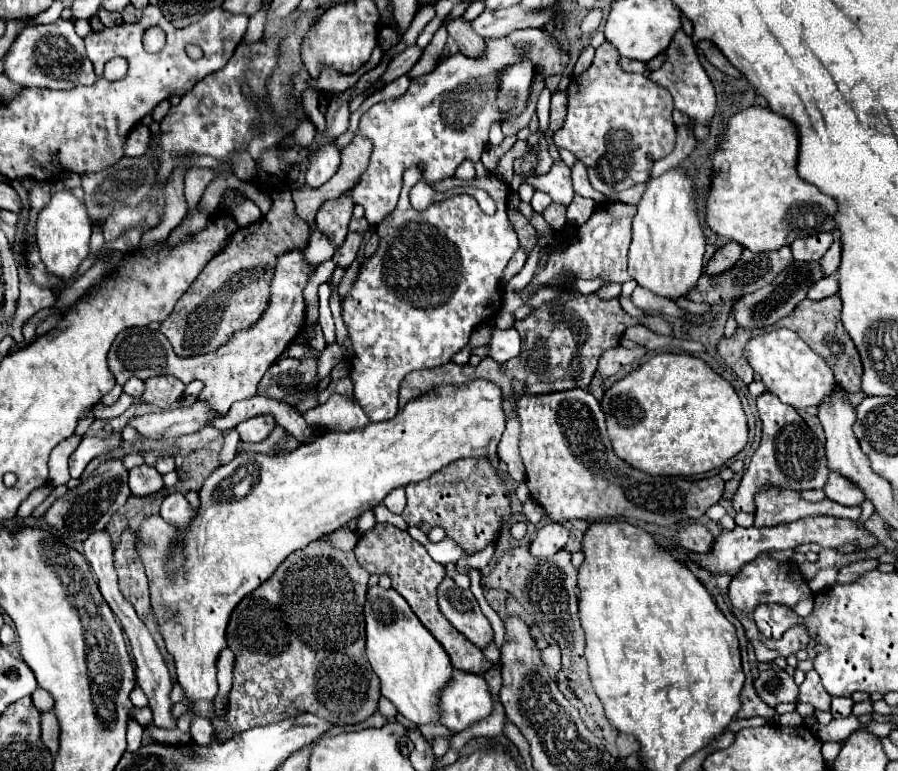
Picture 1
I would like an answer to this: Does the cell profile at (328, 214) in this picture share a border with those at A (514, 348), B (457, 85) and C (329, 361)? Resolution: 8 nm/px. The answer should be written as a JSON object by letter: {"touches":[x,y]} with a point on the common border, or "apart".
{"A":"apart","B":{"touches":[351,198]},"C":"apart"}

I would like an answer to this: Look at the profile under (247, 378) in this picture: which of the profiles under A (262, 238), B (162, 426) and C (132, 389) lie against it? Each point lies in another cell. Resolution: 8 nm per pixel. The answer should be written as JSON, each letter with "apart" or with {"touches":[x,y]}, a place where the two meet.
{"A":{"touches":[236,330]},"B":{"touches":[208,405]},"C":{"touches":[133,377]}}

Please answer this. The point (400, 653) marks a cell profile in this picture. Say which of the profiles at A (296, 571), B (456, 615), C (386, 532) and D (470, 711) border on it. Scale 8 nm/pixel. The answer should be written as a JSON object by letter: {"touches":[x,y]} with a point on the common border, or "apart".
{"A":{"touches":[365,645]},"B":"apart","C":{"touches":[424,625]},"D":{"touches":[439,695]}}

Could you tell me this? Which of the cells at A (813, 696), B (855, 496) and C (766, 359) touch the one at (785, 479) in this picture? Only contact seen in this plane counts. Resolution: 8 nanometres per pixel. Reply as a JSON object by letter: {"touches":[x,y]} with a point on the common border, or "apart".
{"A":"apart","B":{"touches":[826,480]},"C":{"touches":[780,399]}}

